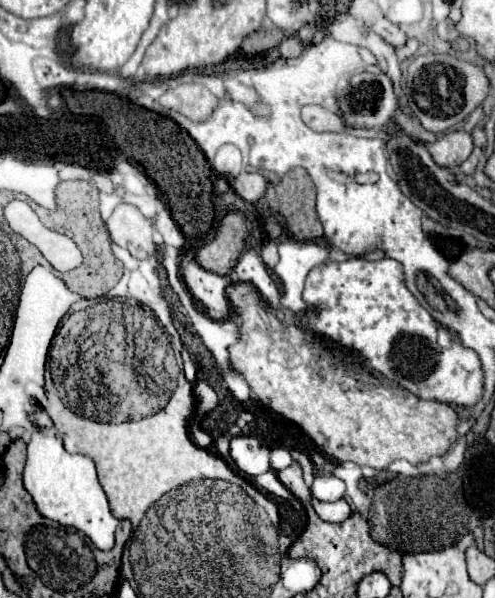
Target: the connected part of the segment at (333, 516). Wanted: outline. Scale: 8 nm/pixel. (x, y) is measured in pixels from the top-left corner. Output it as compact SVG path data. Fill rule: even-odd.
M313 499L313 507L317 515L327 523L343 523L345 519L351 517L351 507L347 505L345 499L339 499L335 503L323 503L323 501Z

